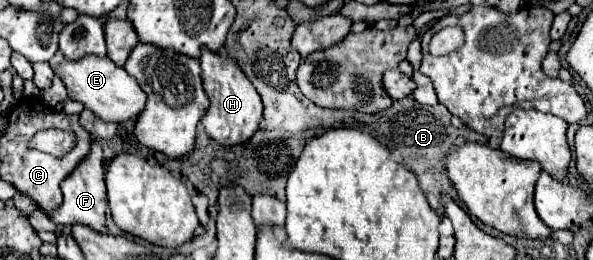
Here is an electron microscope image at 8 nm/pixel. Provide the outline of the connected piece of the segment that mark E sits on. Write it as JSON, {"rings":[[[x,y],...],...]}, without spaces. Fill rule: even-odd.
{"rings":[[[82,56],[82,60],[62,60],[56,66],[56,74],[62,78],[68,90],[68,98],[82,102],[88,110],[92,110],[102,120],[124,122],[136,118],[144,110],[146,104],[144,90],[124,68],[116,66],[110,58]]]}

